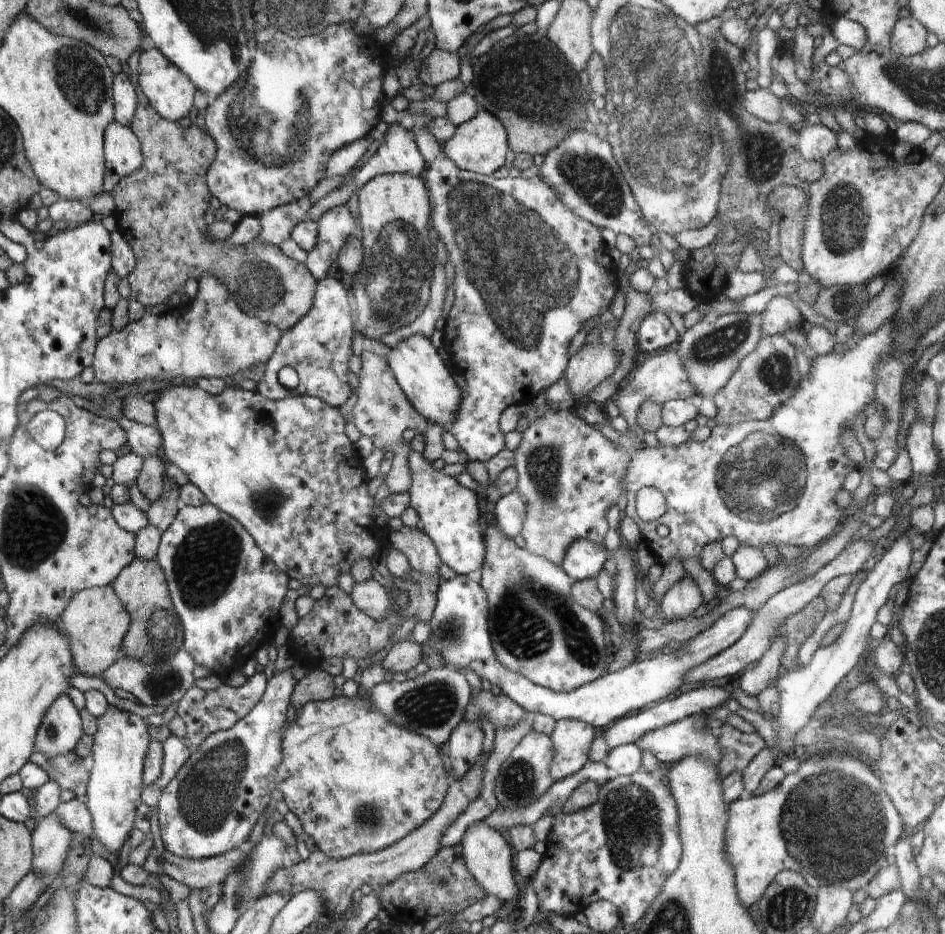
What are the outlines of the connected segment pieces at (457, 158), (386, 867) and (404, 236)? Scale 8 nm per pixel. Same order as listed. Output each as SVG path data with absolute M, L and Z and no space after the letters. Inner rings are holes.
M479 110L474 118L459 124L450 140L447 140L442 149L458 168L473 173L491 175L501 166L504 166L506 152L509 150L506 129L502 122L487 110Z
M479 757L475 765L462 778L449 781L447 795L441 807L416 830L397 840L393 845L373 853L356 853L345 859L333 859L320 850L316 850L305 860L297 864L282 867L274 873L266 893L288 893L290 896L302 891L319 892L325 900L327 912L342 916L352 904L354 890L368 884L374 891L393 883L404 873L420 870L441 849L441 840L445 830L459 817L466 807L478 798L482 779L485 775L484 764L487 760Z
M392 173L368 181L359 191L359 215L363 232L363 261L351 287L356 310L355 329L367 340L374 338L380 341L381 336L412 324L428 306L436 252L428 239L431 200L424 179Z

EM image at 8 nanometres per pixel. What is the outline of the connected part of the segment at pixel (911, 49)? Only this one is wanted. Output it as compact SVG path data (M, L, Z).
M914 17L896 21L891 32L891 49L900 56L914 56L927 49L926 27Z

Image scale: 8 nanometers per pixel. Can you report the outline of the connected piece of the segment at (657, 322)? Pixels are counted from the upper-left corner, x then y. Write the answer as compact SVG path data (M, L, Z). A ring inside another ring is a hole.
M654 311L646 316L637 330L638 351L662 350L678 340L678 333L668 315L660 311Z

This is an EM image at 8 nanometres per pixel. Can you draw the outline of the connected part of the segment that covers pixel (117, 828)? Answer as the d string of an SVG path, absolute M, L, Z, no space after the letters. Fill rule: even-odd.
M113 705L97 718L97 733L93 736L93 767L89 771L86 804L93 818L93 836L110 850L116 852L130 830L136 818L136 808L140 804L142 792L142 768L149 754L150 733L148 724L126 710Z

